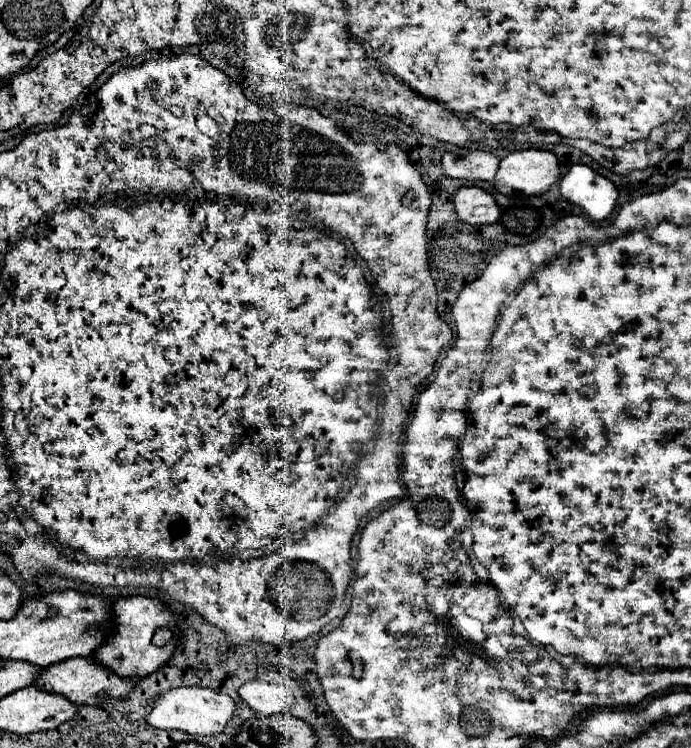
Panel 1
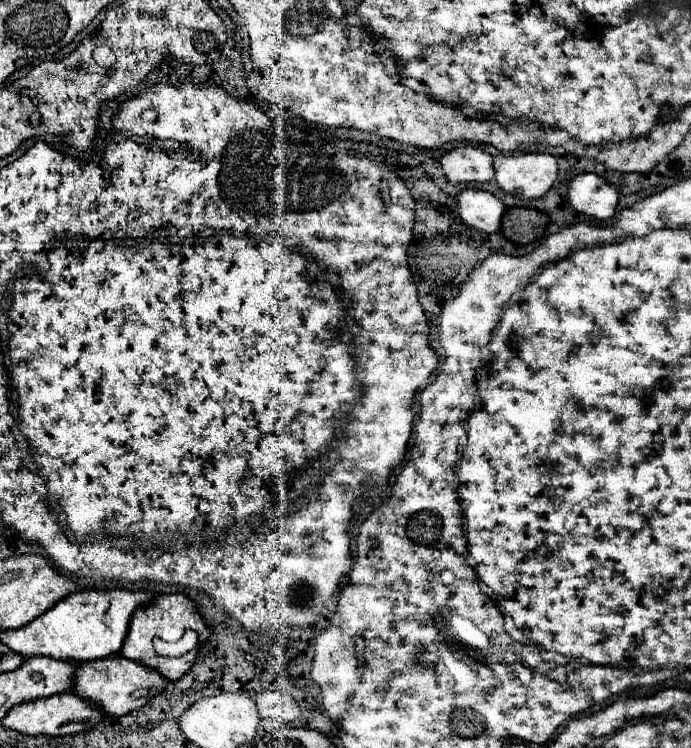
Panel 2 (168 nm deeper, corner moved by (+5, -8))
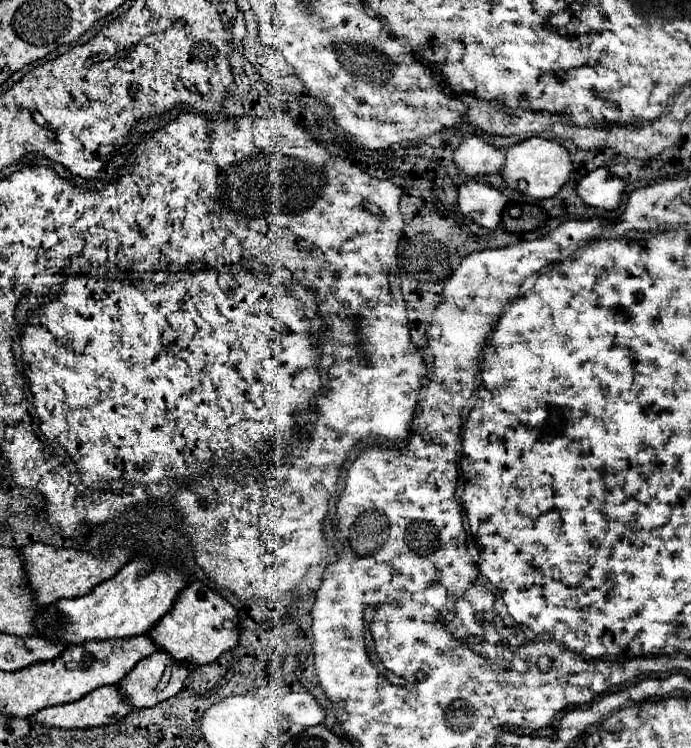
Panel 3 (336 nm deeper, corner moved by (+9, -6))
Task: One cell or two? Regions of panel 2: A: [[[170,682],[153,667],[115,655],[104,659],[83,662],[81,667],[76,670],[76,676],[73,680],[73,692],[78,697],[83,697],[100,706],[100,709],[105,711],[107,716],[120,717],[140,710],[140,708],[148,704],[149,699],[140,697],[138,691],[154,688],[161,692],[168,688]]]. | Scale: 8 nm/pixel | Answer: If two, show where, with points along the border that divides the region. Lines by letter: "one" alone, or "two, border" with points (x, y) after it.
A: one

